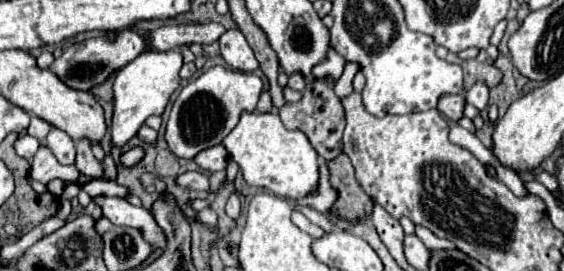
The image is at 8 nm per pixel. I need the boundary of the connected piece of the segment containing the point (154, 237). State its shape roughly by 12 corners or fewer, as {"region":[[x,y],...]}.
{"region":[[93,197],[113,225],[141,231],[165,249],[165,231],[145,207],[119,197]]}

